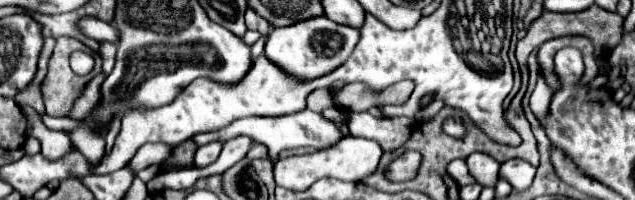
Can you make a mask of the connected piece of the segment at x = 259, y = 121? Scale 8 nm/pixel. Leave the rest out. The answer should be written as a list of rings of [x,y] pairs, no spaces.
[[[302,110],[298,114],[290,114],[290,116],[278,116],[278,118],[260,118],[260,116],[248,116],[248,118],[240,118],[234,120],[232,124],[228,124],[226,128],[220,128],[218,132],[204,132],[204,134],[194,134],[192,142],[196,146],[204,146],[210,142],[228,142],[236,136],[250,136],[252,142],[260,142],[264,146],[268,146],[268,158],[273,163],[278,160],[278,152],[286,150],[286,148],[300,148],[300,146],[312,146],[312,148],[330,148],[332,144],[336,144],[338,140],[342,140],[340,130],[334,126],[334,122],[318,116],[316,112],[310,110]]]

